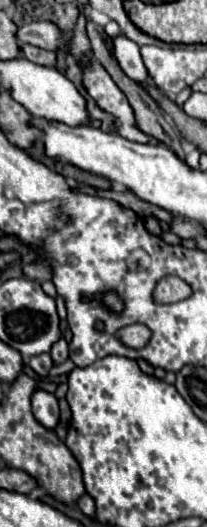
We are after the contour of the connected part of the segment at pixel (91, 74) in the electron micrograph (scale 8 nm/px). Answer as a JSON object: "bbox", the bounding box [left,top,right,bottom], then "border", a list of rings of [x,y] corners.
{"bbox":[82,56,156,144],"border":[[[86,56],[86,66],[82,66],[84,72],[84,88],[88,94],[96,100],[96,104],[110,112],[116,118],[116,132],[128,140],[134,142],[146,142],[156,144],[154,138],[146,136],[142,130],[138,130],[134,122],[134,112],[126,100],[126,96],[120,92],[120,88],[114,84],[114,80],[108,76],[108,72],[102,68],[98,60],[92,56]]]}

